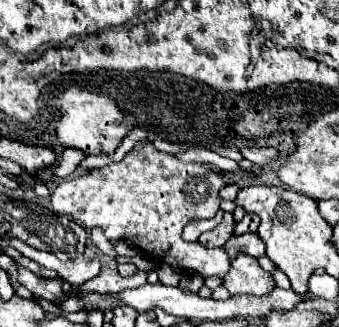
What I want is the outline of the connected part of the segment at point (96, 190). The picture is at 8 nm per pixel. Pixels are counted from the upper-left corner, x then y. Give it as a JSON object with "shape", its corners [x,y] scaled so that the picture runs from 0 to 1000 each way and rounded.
{"shape":[[[419,425],[360,492],[183,554],[147,590],[147,621],[159,651],[212,664],[248,700],[295,694],[324,737],[378,737],[466,804],[496,804],[525,829],[572,829],[596,847],[661,847],[678,817],[673,774],[543,737],[537,700],[572,670],[631,664],[649,627],[643,584],[667,566],[673,554],[631,505],[543,498]]]}

